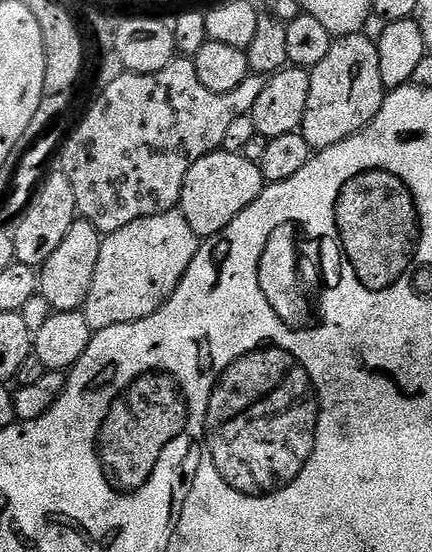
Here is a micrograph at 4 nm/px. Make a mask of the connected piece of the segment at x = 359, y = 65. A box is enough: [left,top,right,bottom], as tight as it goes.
[300,33,387,150]

